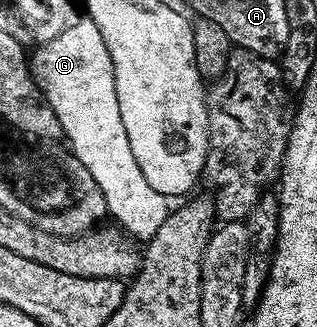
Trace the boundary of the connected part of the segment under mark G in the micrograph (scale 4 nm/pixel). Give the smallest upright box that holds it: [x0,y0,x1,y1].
[30,17,169,241]

